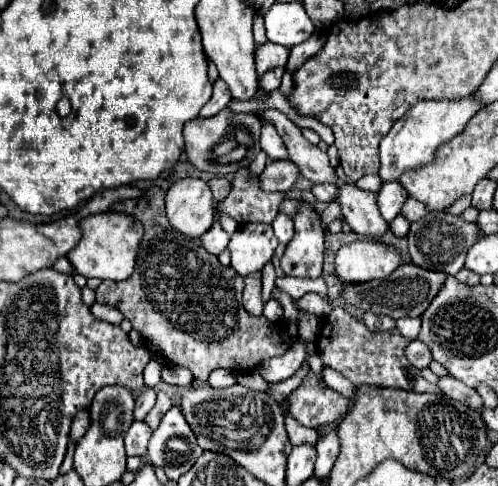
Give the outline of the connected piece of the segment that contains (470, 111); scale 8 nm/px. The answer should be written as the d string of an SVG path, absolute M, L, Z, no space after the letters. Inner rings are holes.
M472 95L462 99L434 99L434 101L420 101L416 103L402 119L398 119L392 127L392 131L382 139L380 143L380 177L382 181L398 181L400 175L408 169L416 169L420 165L426 165L434 159L436 149L440 143L450 141L454 135L462 133L462 129L468 125L468 121L482 109L482 101Z

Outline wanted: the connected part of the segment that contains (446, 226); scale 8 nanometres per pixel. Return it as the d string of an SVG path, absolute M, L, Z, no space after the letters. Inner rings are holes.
M428 213L414 221L408 231L408 255L414 265L430 271L442 271L448 275L456 275L464 267L464 259L468 249L482 239L482 231L478 223L468 223L452 213Z

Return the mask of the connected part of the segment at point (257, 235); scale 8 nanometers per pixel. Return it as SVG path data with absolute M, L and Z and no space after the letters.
M246 223L240 225L232 235L228 249L232 253L232 267L236 273L246 277L252 271L262 271L272 259L278 239L274 237L272 225Z

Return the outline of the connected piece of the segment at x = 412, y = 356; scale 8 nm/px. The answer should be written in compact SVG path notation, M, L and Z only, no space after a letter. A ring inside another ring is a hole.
M414 339L414 341L408 345L406 355L408 355L408 359L412 361L412 365L418 367L418 369L426 369L426 367L430 367L430 363L432 363L432 353L430 353L430 349L428 349L422 341L418 341L418 339Z

